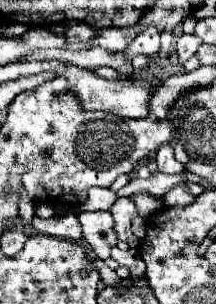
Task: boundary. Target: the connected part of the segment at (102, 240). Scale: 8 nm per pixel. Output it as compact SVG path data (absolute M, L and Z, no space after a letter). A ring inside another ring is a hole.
M80 212L78 214L78 222L80 222L80 226L82 226L82 236L84 236L84 240L90 244L90 248L96 252L96 256L98 258L102 258L102 260L106 260L108 264L112 264L114 266L114 270L116 270L116 264L112 262L112 258L110 258L110 250L116 246L116 242L118 242L118 238L116 238L116 232L114 232L114 218L112 218L112 214L110 212Z

